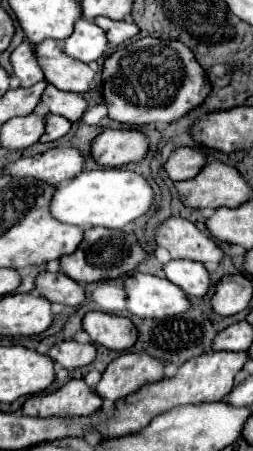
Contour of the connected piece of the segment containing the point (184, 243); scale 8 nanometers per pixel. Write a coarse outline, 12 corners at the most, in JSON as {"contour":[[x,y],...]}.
{"contour":[[182,217],[154,229],[172,259],[222,261],[214,239]]}

